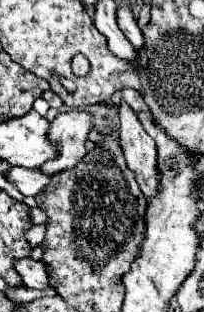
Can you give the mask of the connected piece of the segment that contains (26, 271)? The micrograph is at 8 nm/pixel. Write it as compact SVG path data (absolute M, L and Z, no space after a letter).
M22 258L16 262L16 270L20 272L24 286L38 288L38 290L52 288L48 282L48 266L44 266L44 262L38 262L32 258Z

